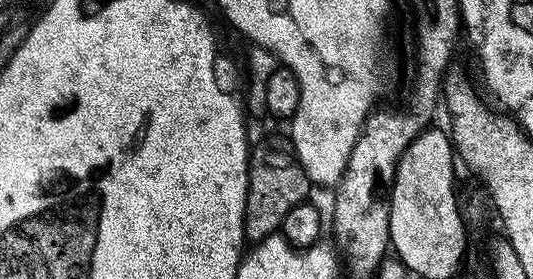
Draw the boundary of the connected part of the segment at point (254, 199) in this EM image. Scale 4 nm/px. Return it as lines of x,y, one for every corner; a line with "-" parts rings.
268,137
251,146
248,159
248,198
246,199
246,211
244,212
244,235
249,242
265,241
270,234
279,230
282,219
286,219
289,211
294,207
305,204
309,200
308,192
313,192
312,180
306,175
302,163
298,159
296,149
291,140
284,137

